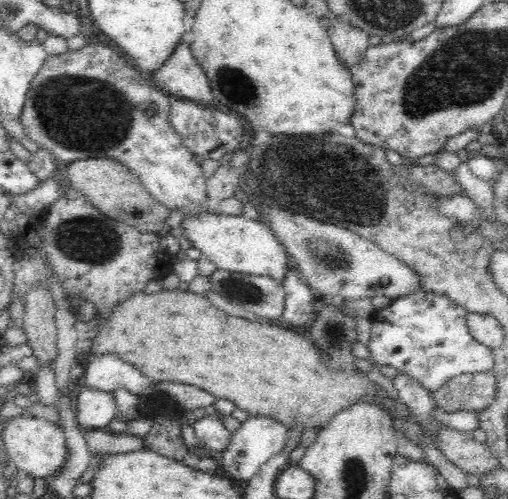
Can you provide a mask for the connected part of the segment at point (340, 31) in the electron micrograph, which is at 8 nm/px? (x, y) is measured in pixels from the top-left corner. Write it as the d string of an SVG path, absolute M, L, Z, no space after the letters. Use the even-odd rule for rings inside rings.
M337 19L329 24L328 36L335 48L337 57L348 68L357 64L368 50L370 35Z

